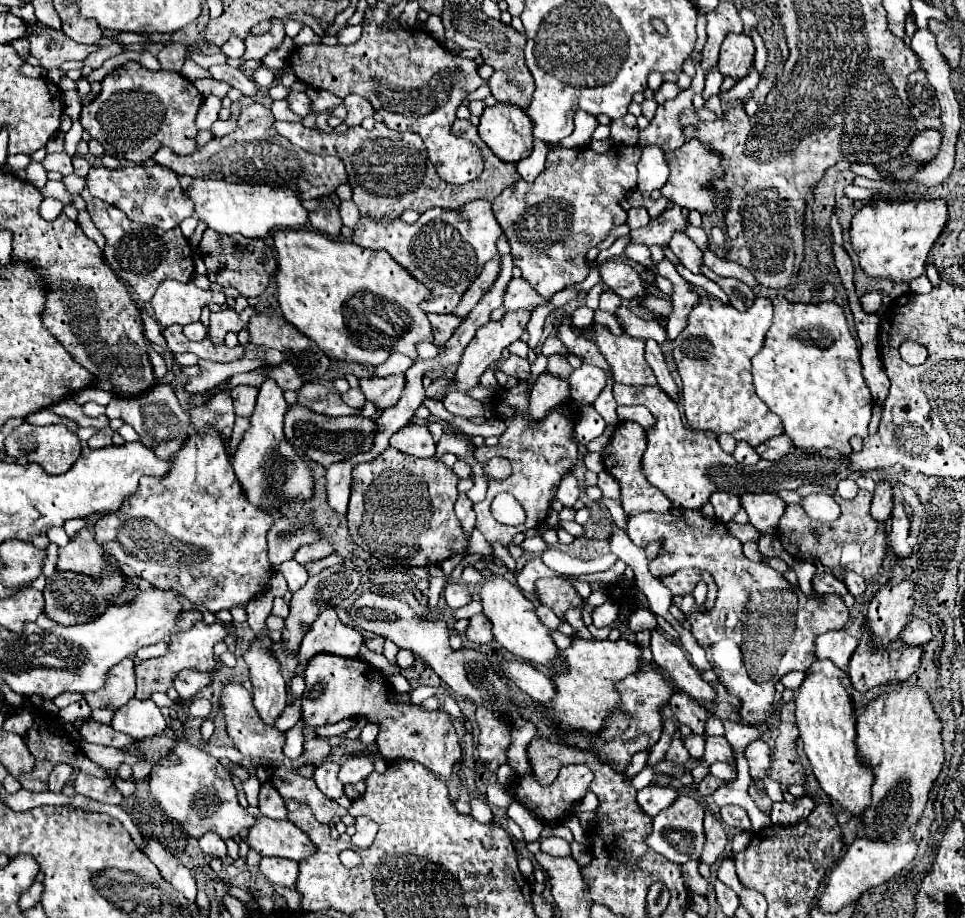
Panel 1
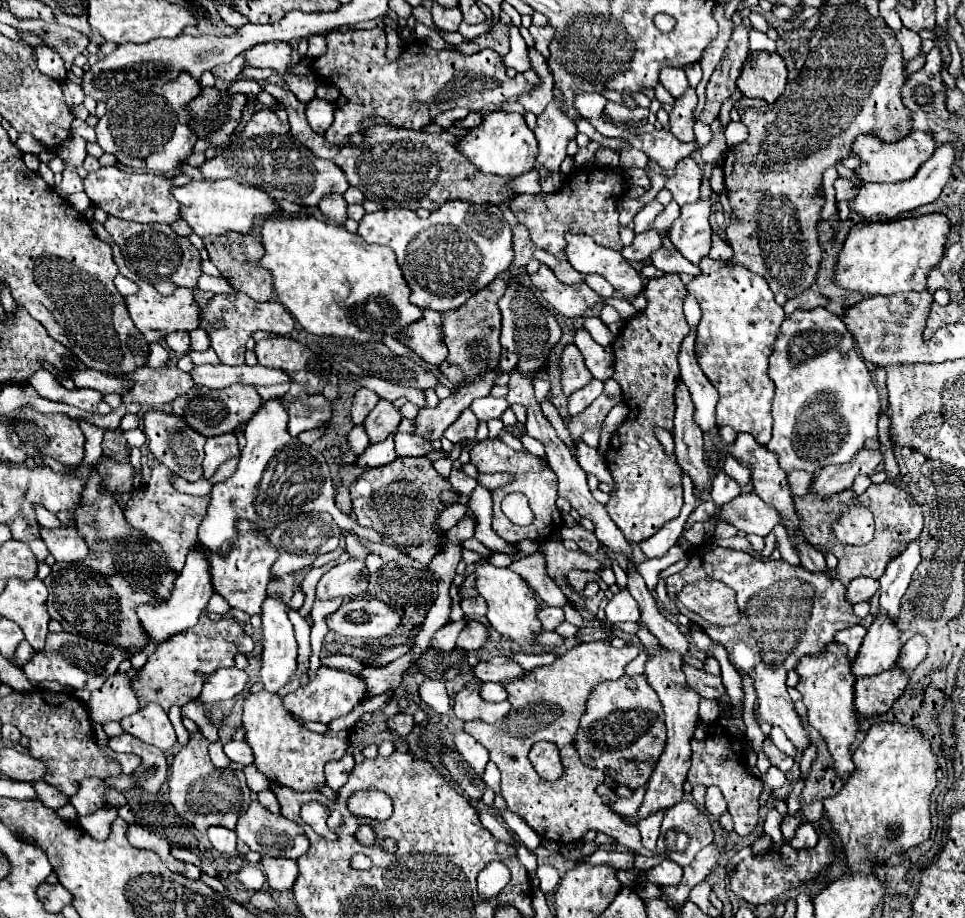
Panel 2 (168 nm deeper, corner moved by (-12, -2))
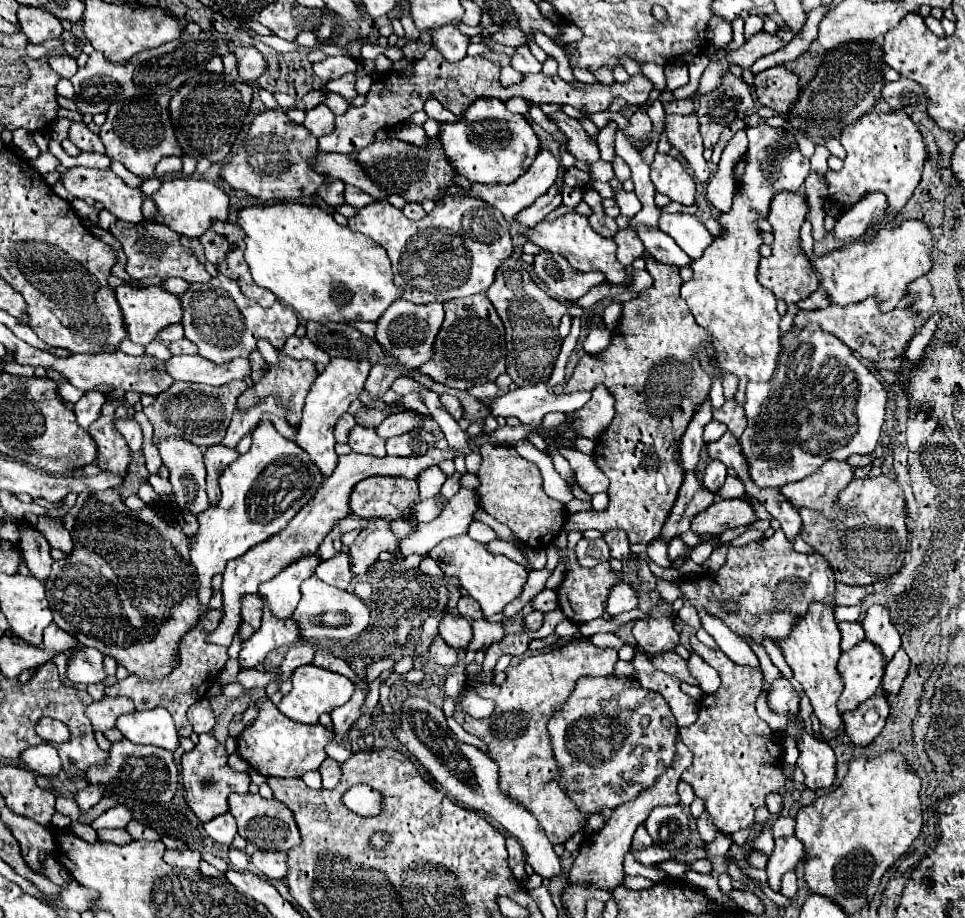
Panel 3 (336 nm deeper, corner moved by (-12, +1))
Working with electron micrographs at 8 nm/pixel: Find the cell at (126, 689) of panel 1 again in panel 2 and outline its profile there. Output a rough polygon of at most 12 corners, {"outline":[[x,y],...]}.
{"outline":[[114,673],[90,693],[94,723],[138,711],[126,673]]}

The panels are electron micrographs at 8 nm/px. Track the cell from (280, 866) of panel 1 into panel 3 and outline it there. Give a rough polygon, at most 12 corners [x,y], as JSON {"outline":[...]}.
{"outline":[[254,852],[252,864],[268,880],[284,880],[288,856]]}

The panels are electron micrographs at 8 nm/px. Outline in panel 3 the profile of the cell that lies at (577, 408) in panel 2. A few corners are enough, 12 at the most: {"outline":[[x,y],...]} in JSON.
{"outline":[[534,384],[484,402],[490,416],[542,424],[546,412],[572,414],[586,390],[554,396]]}

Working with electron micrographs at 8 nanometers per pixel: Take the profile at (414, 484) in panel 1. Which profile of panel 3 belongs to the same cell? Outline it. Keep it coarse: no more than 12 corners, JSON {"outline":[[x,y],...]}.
{"outline":[[418,478],[358,482],[350,508],[360,518],[402,520],[420,502]]}

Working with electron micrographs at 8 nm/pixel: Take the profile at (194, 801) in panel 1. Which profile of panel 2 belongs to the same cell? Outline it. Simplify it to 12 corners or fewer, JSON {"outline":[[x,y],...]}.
{"outline":[[200,731],[176,753],[170,801],[200,833],[236,829],[242,771],[218,769]]}

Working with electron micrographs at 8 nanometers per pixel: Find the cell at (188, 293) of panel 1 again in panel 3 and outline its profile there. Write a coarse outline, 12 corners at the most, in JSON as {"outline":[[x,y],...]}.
{"outline":[[158,286],[116,288],[128,338],[150,344],[182,322],[182,300]]}

